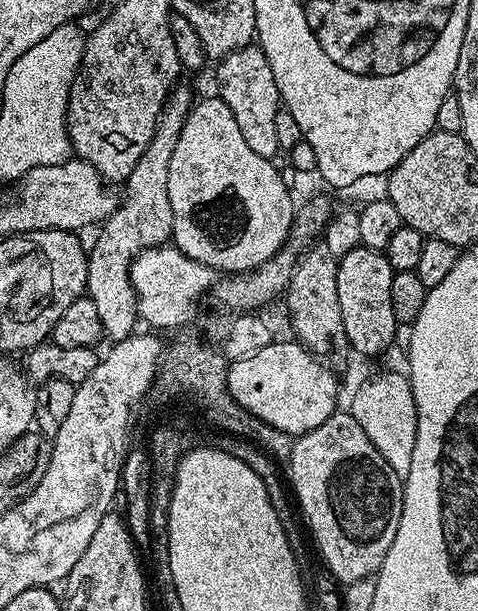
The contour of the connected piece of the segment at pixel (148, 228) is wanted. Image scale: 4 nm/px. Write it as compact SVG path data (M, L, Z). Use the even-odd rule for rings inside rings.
M174 88L161 112L161 117L157 121L155 135L151 135L151 143L147 143L147 151L139 155L135 167L131 171L129 178L123 182L125 197L120 198L116 211L109 216L108 221L100 226L101 234L97 237L93 249L88 250L89 266L87 267L87 296L95 303L95 311L101 320L101 331L106 338L110 337L110 342L116 343L132 337L135 326L138 324L137 315L137 293L133 290L129 268L133 266L133 260L143 251L148 249L158 249L166 244L173 236L173 216L171 215L171 195L167 195L167 171L171 171L171 155L175 151L175 143L179 143L179 131L183 131L183 123L187 119L189 110L195 104L195 96L189 89Z

